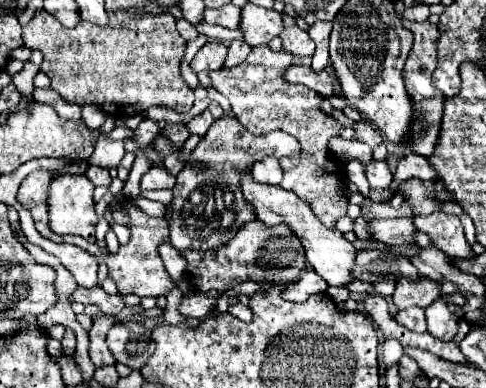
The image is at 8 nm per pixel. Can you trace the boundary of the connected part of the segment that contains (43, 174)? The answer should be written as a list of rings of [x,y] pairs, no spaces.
[[[39,169],[39,171],[29,173],[19,185],[17,201],[31,213],[31,217],[35,221],[35,229],[45,239],[51,239],[55,243],[71,243],[71,245],[77,245],[77,247],[101,257],[103,251],[95,243],[89,243],[85,239],[75,239],[73,235],[55,235],[49,229],[49,225],[47,225],[47,203],[45,201],[47,201],[47,189],[49,189],[51,179],[55,179],[55,175],[47,169]]]

